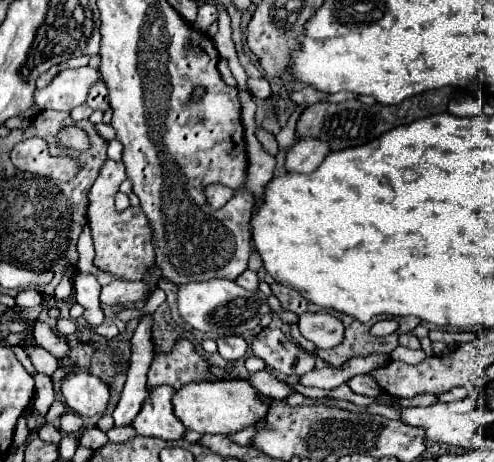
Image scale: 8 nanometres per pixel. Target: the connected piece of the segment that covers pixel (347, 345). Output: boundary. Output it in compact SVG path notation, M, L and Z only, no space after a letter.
M327 310L333 316L337 316L345 326L345 338L337 348L329 350L315 350L317 356L321 356L331 368L341 368L345 362L349 362L355 356L369 356L369 354L391 354L395 346L399 344L399 334L391 334L387 338L373 338L369 334L369 328L373 322L359 322L347 314L339 314L335 310Z

